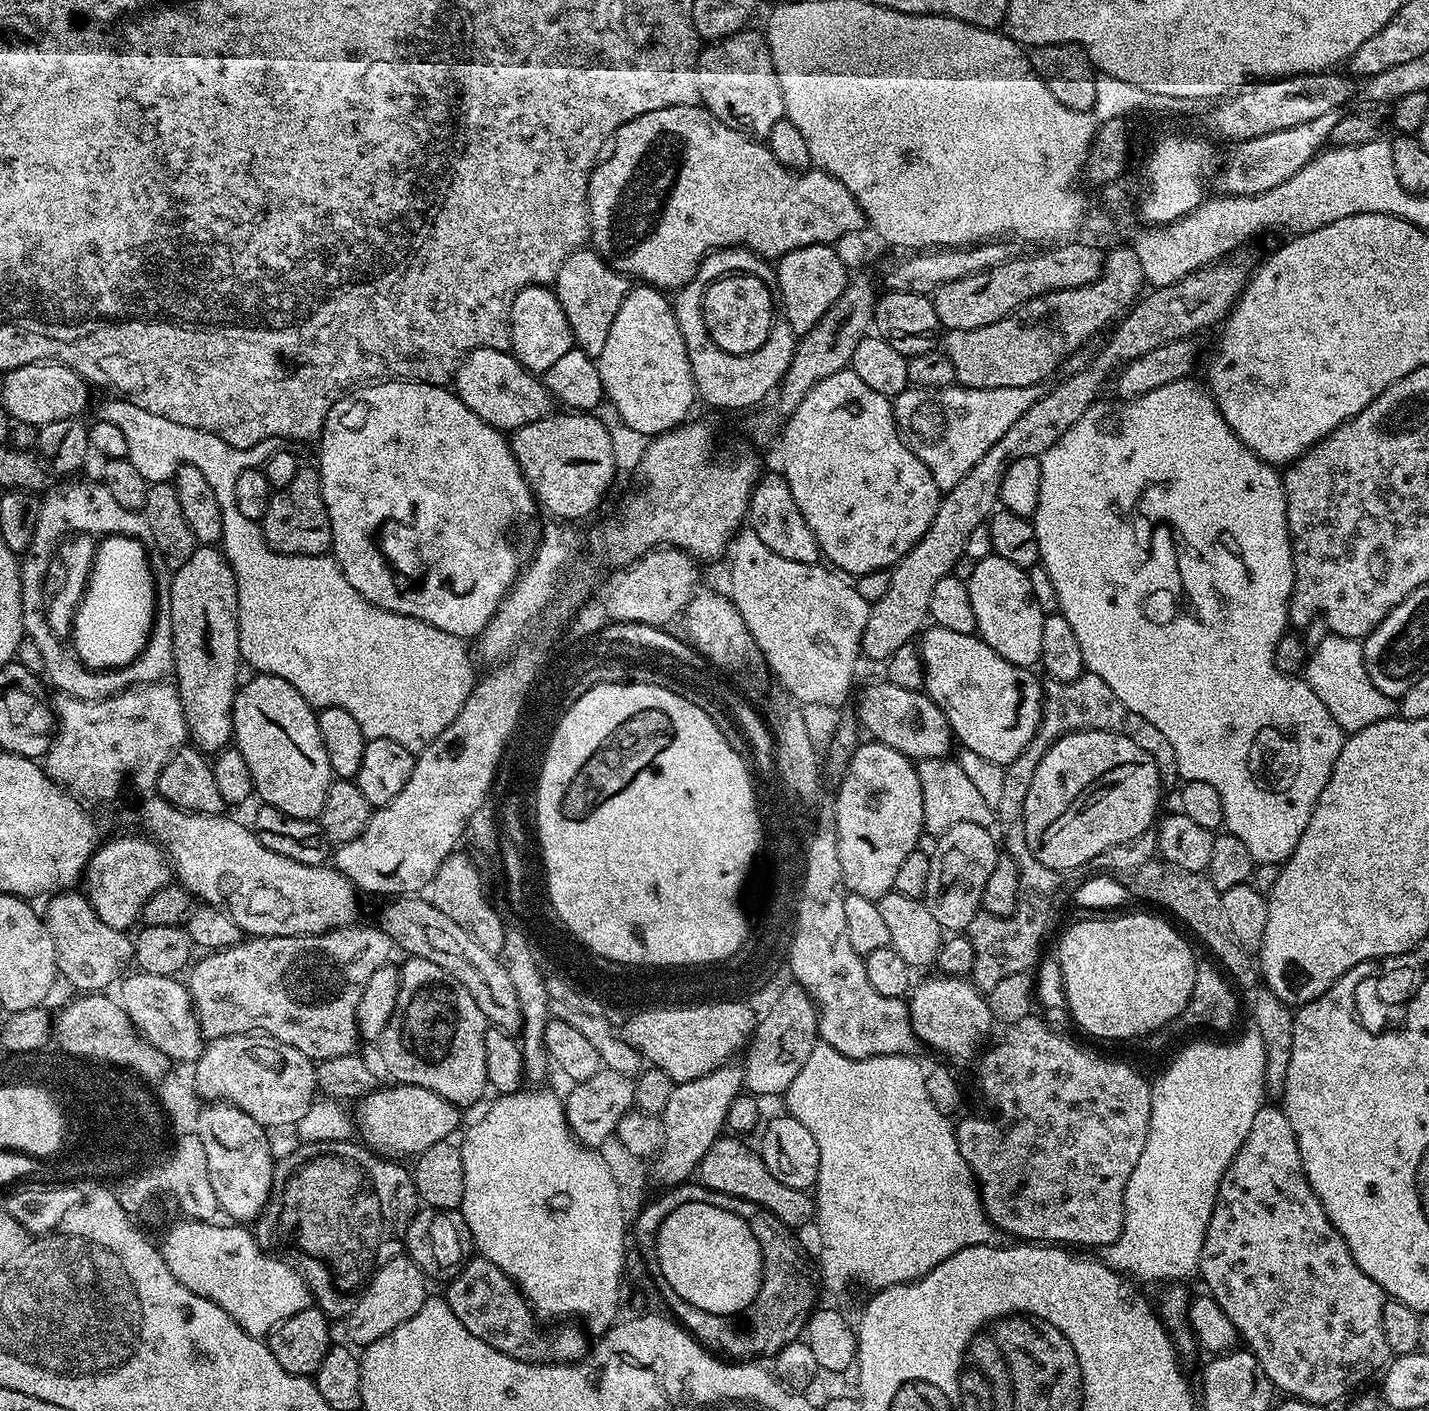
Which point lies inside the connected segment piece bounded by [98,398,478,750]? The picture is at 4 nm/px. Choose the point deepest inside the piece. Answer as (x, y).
(400, 678)

